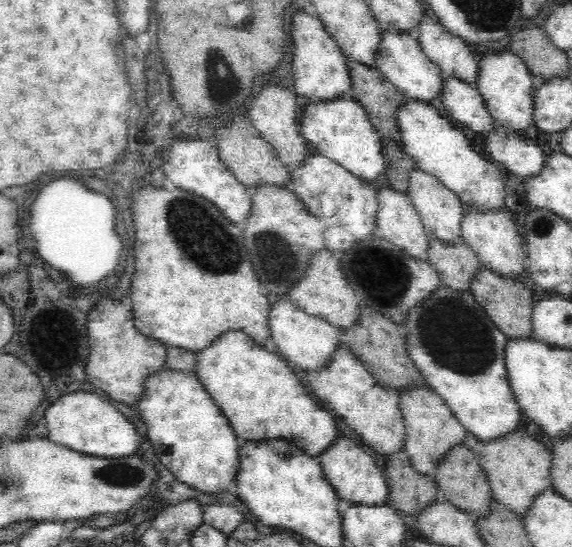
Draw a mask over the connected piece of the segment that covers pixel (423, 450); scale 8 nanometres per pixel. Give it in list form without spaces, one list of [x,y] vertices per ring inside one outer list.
[[[409,385],[397,391],[398,407],[405,427],[403,450],[409,455],[417,472],[427,474],[434,480],[434,466],[449,447],[463,443],[466,430],[455,418],[445,399],[429,385]]]

